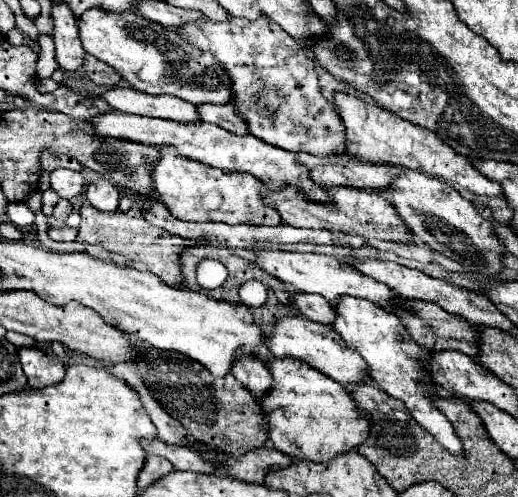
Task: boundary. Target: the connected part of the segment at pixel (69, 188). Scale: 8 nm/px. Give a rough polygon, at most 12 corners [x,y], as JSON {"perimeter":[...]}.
{"perimeter":[[72,169],[50,173],[52,189],[72,199],[84,189],[84,175]]}

